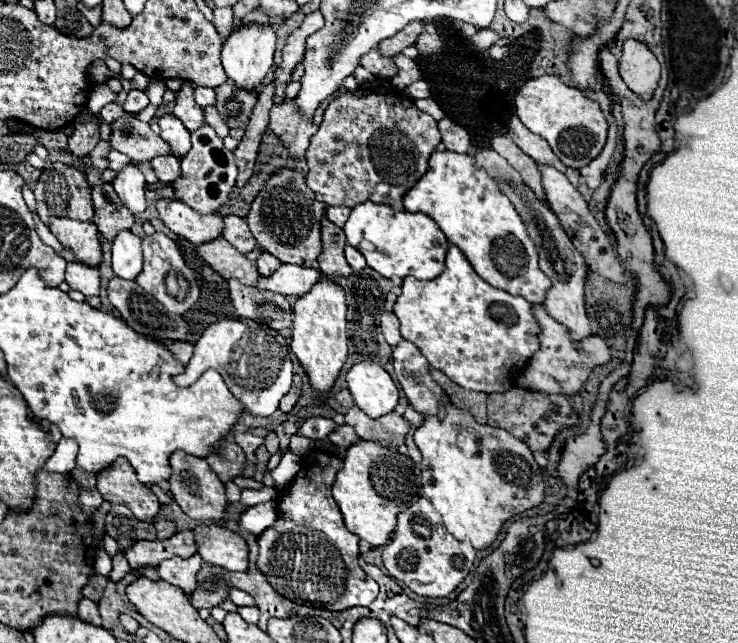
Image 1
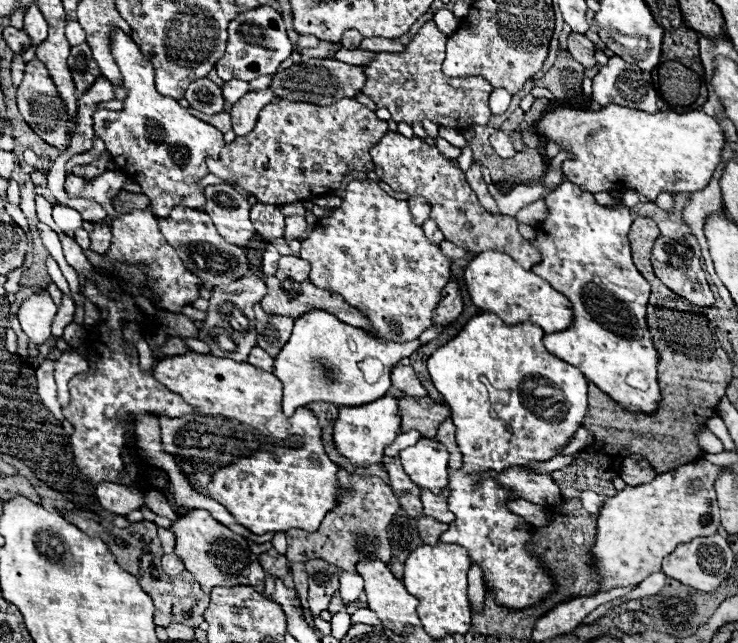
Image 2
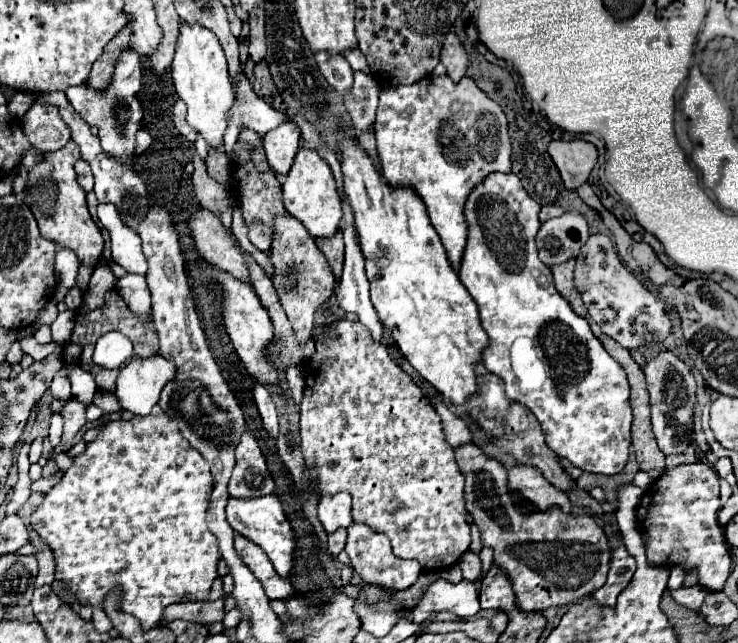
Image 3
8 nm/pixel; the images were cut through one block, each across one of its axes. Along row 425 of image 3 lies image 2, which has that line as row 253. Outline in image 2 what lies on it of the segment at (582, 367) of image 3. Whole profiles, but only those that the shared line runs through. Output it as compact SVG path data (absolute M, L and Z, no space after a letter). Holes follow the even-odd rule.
M564 180L554 188L546 198L548 216L536 226L536 236L530 240L534 248L540 250L542 262L532 266L532 272L550 282L560 294L564 294L574 312L574 322L570 328L544 336L544 346L550 354L566 360L568 364L582 370L582 374L594 382L602 392L618 400L626 410L632 412L654 412L662 400L658 380L656 380L656 362L658 352L652 348L652 336L646 326L646 306L650 296L650 284L636 270L630 254L628 232L632 224L630 208L618 198L612 208L596 204L592 192L582 192L574 182ZM632 376L638 376L638 386L632 382Z

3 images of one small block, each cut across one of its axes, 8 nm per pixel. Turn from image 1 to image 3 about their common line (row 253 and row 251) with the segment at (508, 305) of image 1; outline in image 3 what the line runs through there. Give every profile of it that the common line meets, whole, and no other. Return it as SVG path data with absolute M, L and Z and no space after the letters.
M432 74L410 86L384 86L380 90L380 106L376 112L374 130L384 178L392 186L398 184L416 190L416 194L426 204L432 226L442 238L450 264L458 268L466 244L466 220L462 214L466 196L490 172L510 172L512 146L506 114L476 86L472 78L464 76L460 82L452 82L448 76Z

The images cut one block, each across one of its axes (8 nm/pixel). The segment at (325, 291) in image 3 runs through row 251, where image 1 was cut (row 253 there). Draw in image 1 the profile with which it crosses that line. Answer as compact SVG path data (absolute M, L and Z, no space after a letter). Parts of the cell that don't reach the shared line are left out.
M280 170L268 178L252 208L246 222L260 248L278 256L286 264L314 266L316 256L322 250L320 244L320 220L326 214L326 204L316 202L314 192L306 186L306 176L292 170Z

